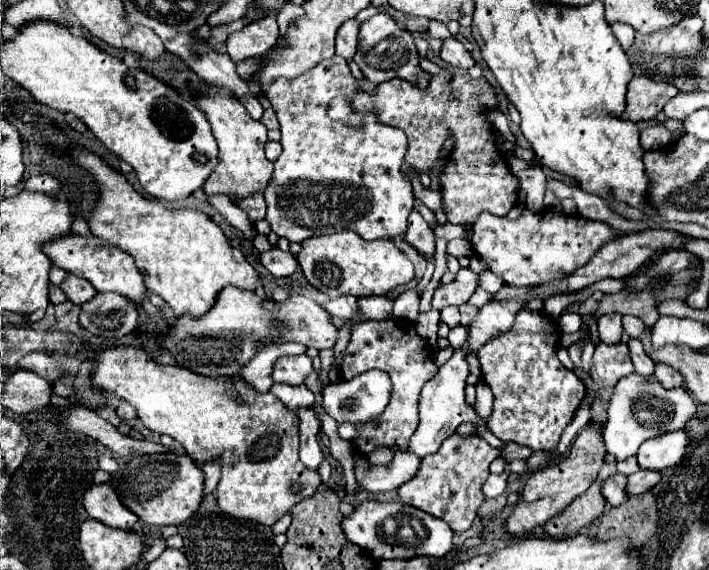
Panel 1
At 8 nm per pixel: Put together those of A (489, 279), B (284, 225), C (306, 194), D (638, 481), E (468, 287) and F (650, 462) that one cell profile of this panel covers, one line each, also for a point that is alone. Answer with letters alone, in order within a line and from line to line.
A
B C
D
E
F

